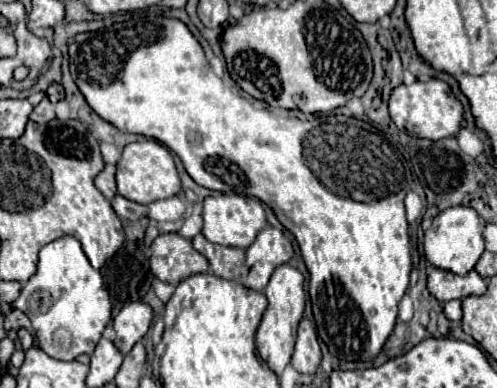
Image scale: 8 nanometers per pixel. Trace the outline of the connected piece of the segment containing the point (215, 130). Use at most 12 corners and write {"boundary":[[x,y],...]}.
{"boundary":[[177,18],[69,44],[87,104],[295,236],[317,334],[391,336],[403,146],[273,110]]}

